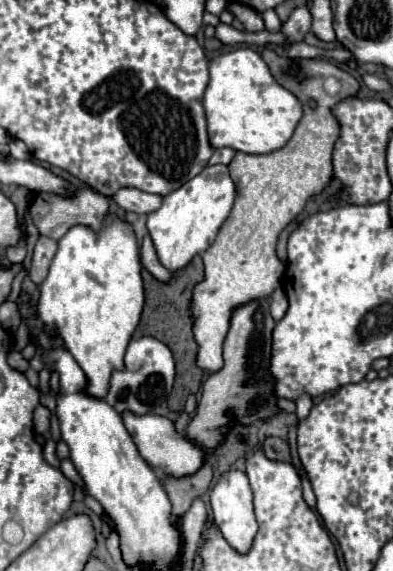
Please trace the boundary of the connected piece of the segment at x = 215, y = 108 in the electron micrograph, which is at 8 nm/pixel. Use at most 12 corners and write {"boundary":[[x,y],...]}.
{"boundary":[[262,56],[210,62],[212,148],[280,150],[302,118]]}

